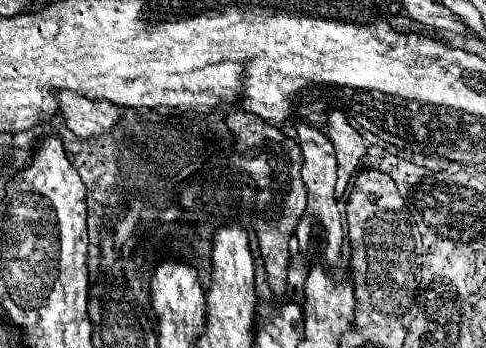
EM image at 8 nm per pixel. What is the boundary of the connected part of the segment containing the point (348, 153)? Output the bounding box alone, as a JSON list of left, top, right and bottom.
[329,111,367,199]

